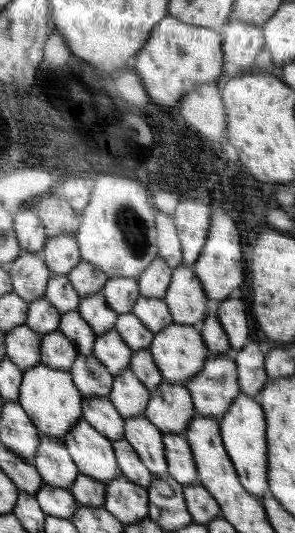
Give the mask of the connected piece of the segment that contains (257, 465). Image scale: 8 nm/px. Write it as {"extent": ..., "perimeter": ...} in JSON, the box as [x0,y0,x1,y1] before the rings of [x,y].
{"extent":[219,392,268,500],"perimeter":[[[240,392],[219,422],[220,436],[243,488],[257,500],[263,499],[268,488],[266,421],[257,399]]]}

